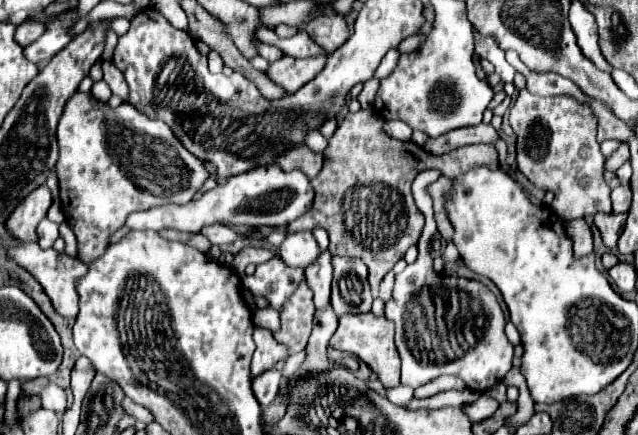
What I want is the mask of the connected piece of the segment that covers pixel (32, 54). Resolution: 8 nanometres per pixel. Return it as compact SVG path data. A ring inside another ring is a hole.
M51 22L51 24L47 24L47 32L37 42L31 42L29 46L23 48L23 56L29 62L35 62L35 64L43 62L43 60L49 60L61 48L65 48L69 40L71 38L67 36L65 24L63 22Z

